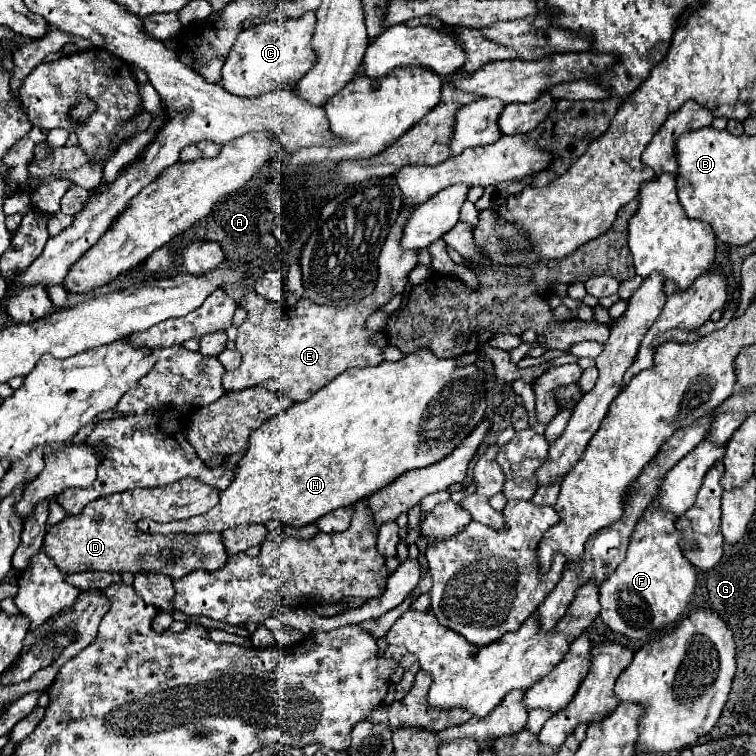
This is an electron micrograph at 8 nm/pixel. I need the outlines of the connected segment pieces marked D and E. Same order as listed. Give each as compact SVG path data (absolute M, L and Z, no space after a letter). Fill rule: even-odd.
M182 479L168 487L148 487L148 489L134 489L116 495L106 495L98 501L86 505L82 515L64 517L60 523L52 525L44 537L44 553L54 559L54 563L62 572L76 573L84 571L106 571L117 573L162 573L170 579L182 579L196 569L215 571L222 568L228 559L226 549L222 545L220 533L204 533L204 535L148 535L136 529L138 519L152 519L158 523L188 519L194 513L206 513L218 503L218 489L204 485L196 479Z
M408 209L400 211L384 241L378 257L378 283L374 287L374 293L354 305L336 309L328 305L318 305L310 299L300 299L296 307L286 307L254 291L242 295L238 305L248 311L246 321L238 327L236 339L236 347L242 353L242 363L238 369L226 373L226 391L242 391L260 385L270 391L288 395L294 401L306 401L320 387L338 377L344 369L384 363L384 349L370 341L372 331L366 329L366 319L374 311L384 307L386 301L390 301L394 295L404 293L408 273L418 263L416 251L402 253L398 245L408 213Z

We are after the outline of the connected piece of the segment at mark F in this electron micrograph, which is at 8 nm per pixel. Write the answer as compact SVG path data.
M648 507L630 537L626 559L602 583L600 617L612 631L630 639L646 639L650 629L662 631L666 625L680 621L690 605L696 591L696 569L682 555L674 521L670 513L650 513Z

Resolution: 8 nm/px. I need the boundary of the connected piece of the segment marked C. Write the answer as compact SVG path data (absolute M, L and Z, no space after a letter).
M310 11L298 19L288 19L284 23L268 21L244 29L236 37L236 43L232 45L222 67L222 87L226 87L226 91L234 95L258 97L286 83L296 85L296 81L300 81L308 73L310 65L314 65L314 51L310 51L314 23L316 15Z

